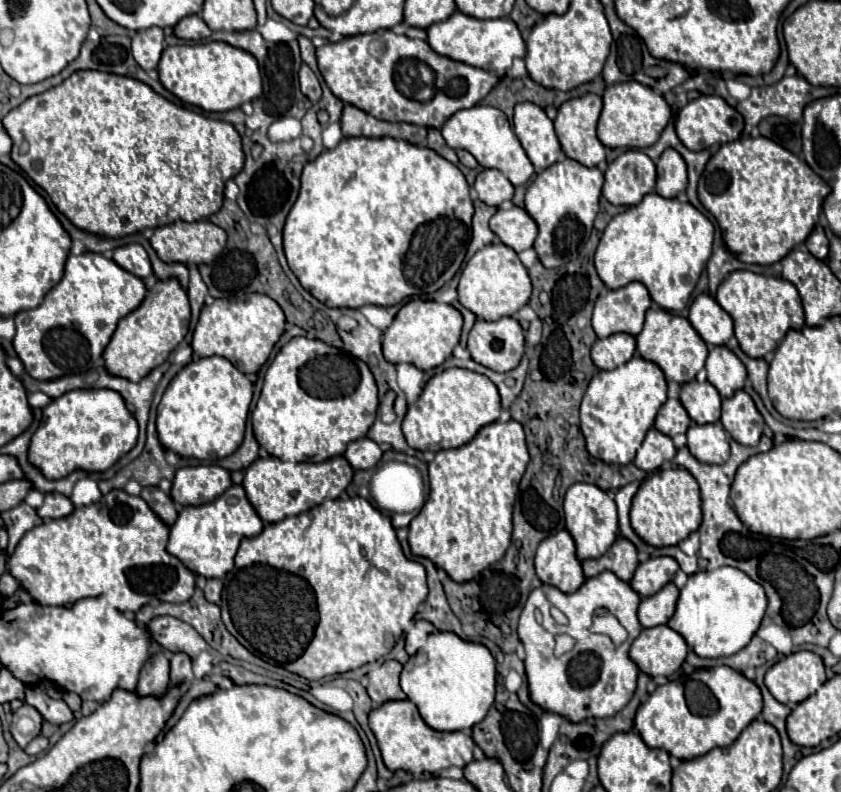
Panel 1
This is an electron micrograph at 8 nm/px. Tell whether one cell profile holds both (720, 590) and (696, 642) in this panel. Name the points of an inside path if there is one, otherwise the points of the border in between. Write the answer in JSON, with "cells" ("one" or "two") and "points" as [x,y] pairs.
{"cells":"one","points":[[702,619]]}

